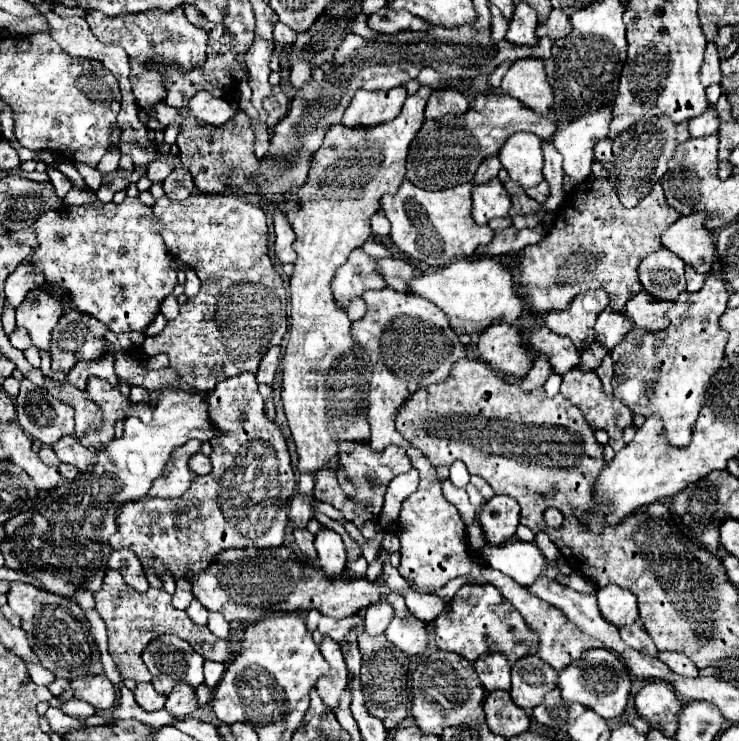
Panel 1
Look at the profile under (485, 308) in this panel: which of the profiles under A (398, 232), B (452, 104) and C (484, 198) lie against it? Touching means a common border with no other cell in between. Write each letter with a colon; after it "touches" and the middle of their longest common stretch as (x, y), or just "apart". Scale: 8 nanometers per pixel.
A: touches (453, 259)
B: apart
C: apart

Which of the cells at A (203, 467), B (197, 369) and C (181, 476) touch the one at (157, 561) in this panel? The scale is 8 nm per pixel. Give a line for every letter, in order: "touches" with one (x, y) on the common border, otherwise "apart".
A: touches (211, 467)
B: touches (231, 377)
C: touches (172, 497)

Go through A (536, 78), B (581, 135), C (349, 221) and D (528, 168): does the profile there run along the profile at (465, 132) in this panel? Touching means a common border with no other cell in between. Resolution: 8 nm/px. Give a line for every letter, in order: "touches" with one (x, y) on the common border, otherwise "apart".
A: touches (522, 102)
B: touches (555, 132)
C: touches (408, 148)
D: touches (519, 132)

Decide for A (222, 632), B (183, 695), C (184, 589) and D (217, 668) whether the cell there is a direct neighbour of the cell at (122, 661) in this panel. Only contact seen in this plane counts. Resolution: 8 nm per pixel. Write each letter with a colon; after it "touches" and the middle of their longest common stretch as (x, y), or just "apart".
A: touches (214, 635)
B: apart
C: touches (175, 607)
D: touches (215, 661)

